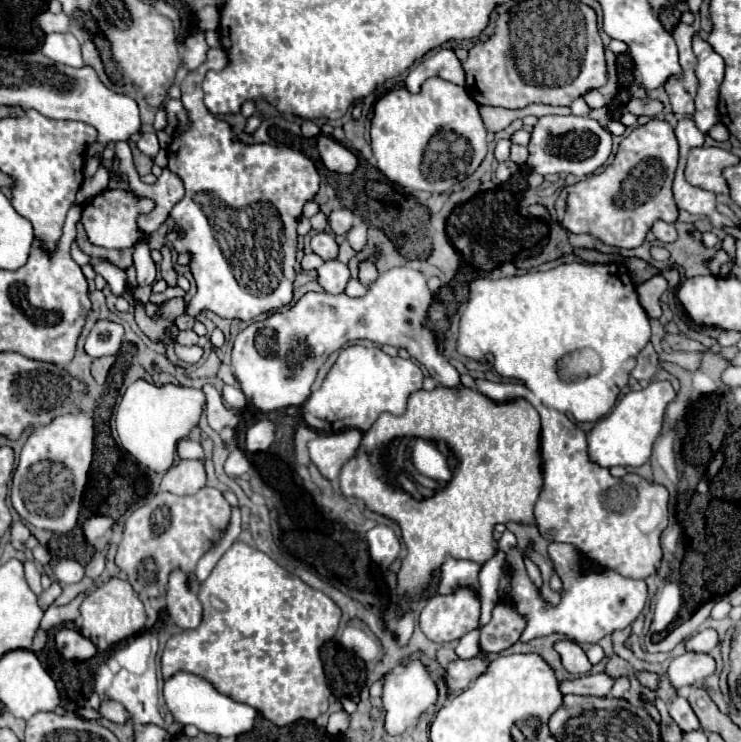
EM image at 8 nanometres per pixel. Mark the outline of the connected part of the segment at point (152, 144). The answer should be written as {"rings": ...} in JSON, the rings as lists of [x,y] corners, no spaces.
{"rings":[[[143,133],[141,139],[137,141],[137,145],[139,145],[139,149],[141,149],[145,155],[149,155],[149,157],[153,159],[153,157],[157,155],[157,151],[159,151],[157,133]]]}

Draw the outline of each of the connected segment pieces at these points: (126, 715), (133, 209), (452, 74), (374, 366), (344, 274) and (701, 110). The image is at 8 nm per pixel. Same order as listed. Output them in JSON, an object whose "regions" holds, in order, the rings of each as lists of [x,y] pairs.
{"regions":[[[[101,701],[101,707],[99,707],[99,713],[101,717],[113,721],[113,723],[119,723],[119,725],[125,725],[131,721],[131,713],[119,703],[119,701]]],[[[105,189],[83,207],[81,223],[93,245],[99,245],[105,249],[127,249],[137,243],[139,235],[143,235],[143,231],[137,225],[137,217],[153,211],[153,207],[155,207],[155,201],[151,197],[137,195],[131,189]]],[[[439,49],[433,55],[425,57],[419,65],[415,65],[409,71],[409,75],[405,79],[405,87],[411,93],[417,93],[421,83],[433,75],[437,75],[445,81],[457,83],[457,85],[465,85],[465,73],[463,73],[463,67],[461,67],[459,59],[455,57],[453,49]]],[[[351,345],[341,351],[321,389],[313,391],[303,405],[303,419],[315,431],[333,433],[337,429],[359,429],[365,433],[385,411],[403,415],[407,411],[407,397],[421,389],[421,381],[423,373],[413,361],[389,357],[379,347]]],[[[325,261],[319,269],[319,285],[327,291],[327,293],[343,293],[349,279],[351,279],[351,273],[349,273],[349,267],[341,261]]],[[[699,35],[693,39],[693,51],[697,55],[697,69],[695,75],[699,79],[699,89],[695,97],[695,125],[699,131],[709,133],[709,129],[719,121],[717,117],[717,101],[719,101],[719,87],[723,81],[723,59],[703,41]]]]}

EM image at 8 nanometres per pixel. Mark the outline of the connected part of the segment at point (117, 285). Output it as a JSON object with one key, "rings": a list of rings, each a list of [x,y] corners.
{"rings":[[[99,263],[99,265],[95,265],[95,271],[107,281],[107,285],[111,287],[111,291],[115,295],[123,295],[123,291],[129,285],[129,277],[127,277],[125,269],[119,269],[111,263]]]}

